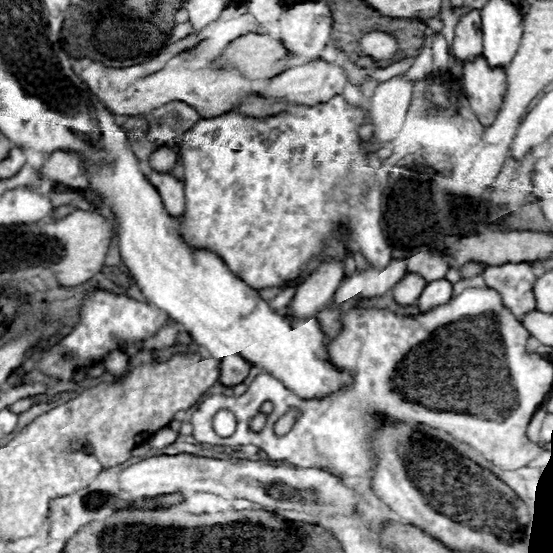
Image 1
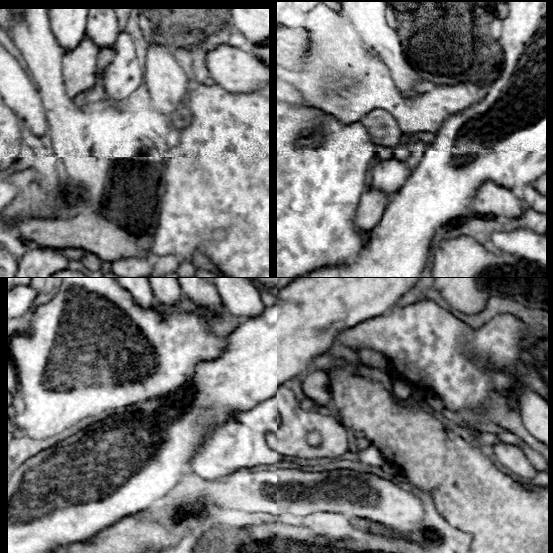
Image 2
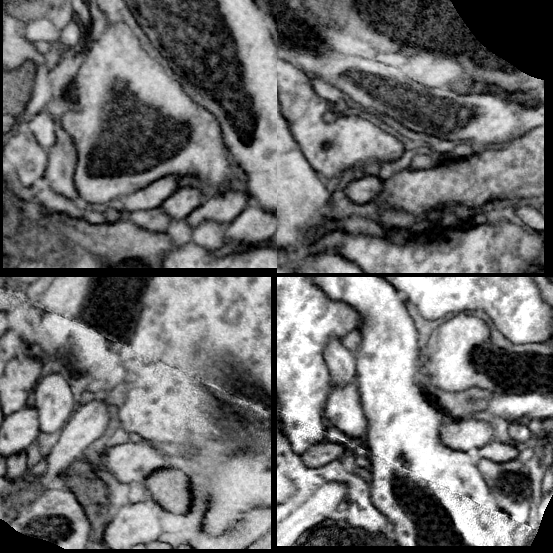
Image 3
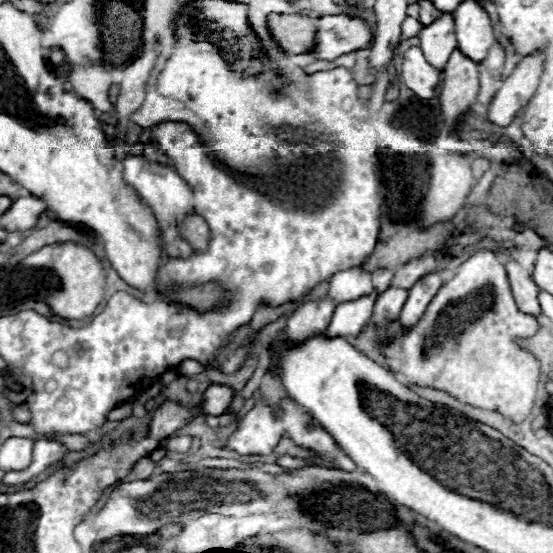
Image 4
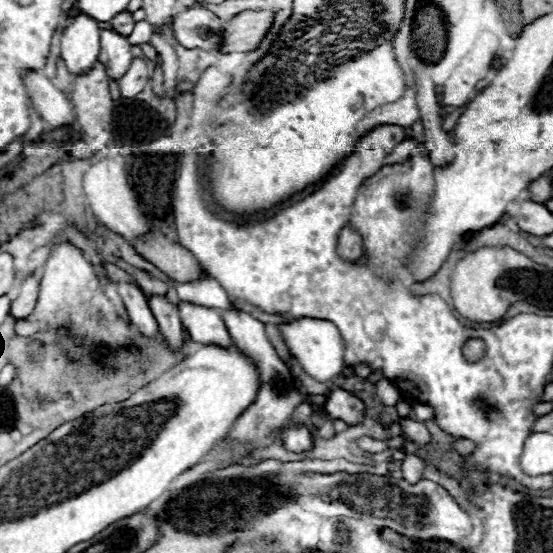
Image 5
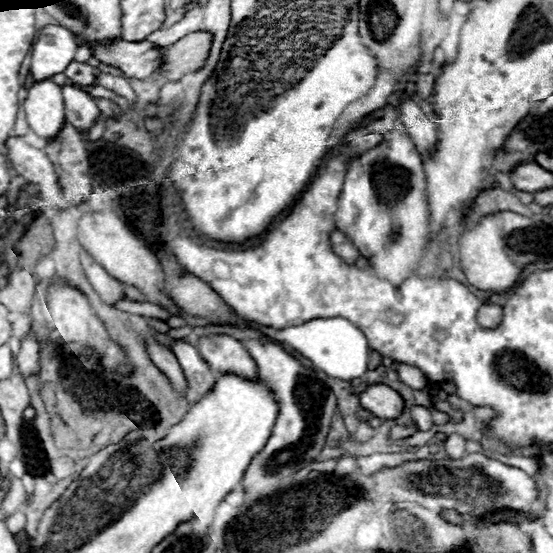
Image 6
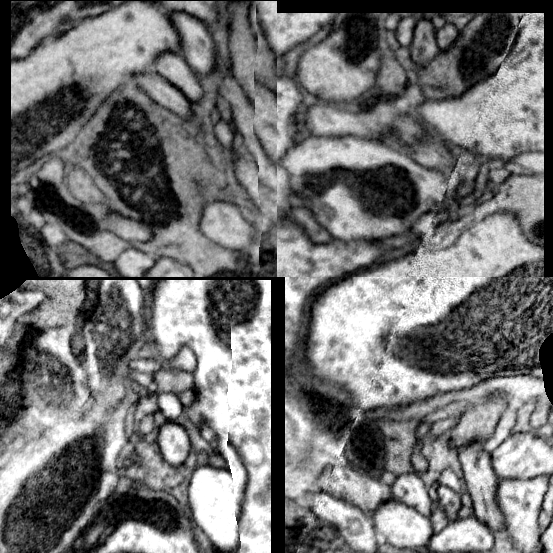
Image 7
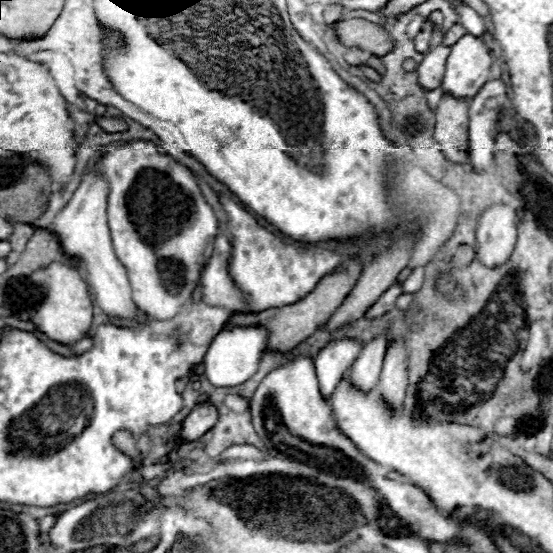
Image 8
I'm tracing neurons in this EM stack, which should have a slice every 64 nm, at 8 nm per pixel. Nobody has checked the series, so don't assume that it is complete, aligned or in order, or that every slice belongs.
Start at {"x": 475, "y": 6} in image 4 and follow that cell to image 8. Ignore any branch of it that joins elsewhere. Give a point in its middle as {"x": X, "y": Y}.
{"x": 469, "y": 61}

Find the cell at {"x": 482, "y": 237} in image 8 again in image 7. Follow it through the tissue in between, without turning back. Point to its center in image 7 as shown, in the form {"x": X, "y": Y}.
{"x": 223, "y": 223}

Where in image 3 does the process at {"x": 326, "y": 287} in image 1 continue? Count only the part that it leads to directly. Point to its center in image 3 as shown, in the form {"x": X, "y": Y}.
{"x": 256, "y": 223}

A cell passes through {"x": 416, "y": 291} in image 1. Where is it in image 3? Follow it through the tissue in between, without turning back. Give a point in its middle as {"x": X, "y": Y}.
{"x": 178, "y": 205}

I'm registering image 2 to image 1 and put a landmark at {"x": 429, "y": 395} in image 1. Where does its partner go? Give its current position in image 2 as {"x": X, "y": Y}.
{"x": 127, "y": 380}

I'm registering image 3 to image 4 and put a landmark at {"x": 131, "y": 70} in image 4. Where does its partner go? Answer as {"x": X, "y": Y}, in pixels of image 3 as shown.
{"x": 323, "y": 517}

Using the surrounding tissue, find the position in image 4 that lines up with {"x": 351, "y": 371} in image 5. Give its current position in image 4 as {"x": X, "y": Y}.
{"x": 201, "y": 371}

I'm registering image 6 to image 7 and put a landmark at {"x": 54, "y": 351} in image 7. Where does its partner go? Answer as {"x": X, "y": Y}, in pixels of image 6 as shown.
{"x": 450, "y": 541}

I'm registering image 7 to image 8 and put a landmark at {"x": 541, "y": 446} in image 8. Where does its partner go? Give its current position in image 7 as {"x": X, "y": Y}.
{"x": 24, "y": 187}

